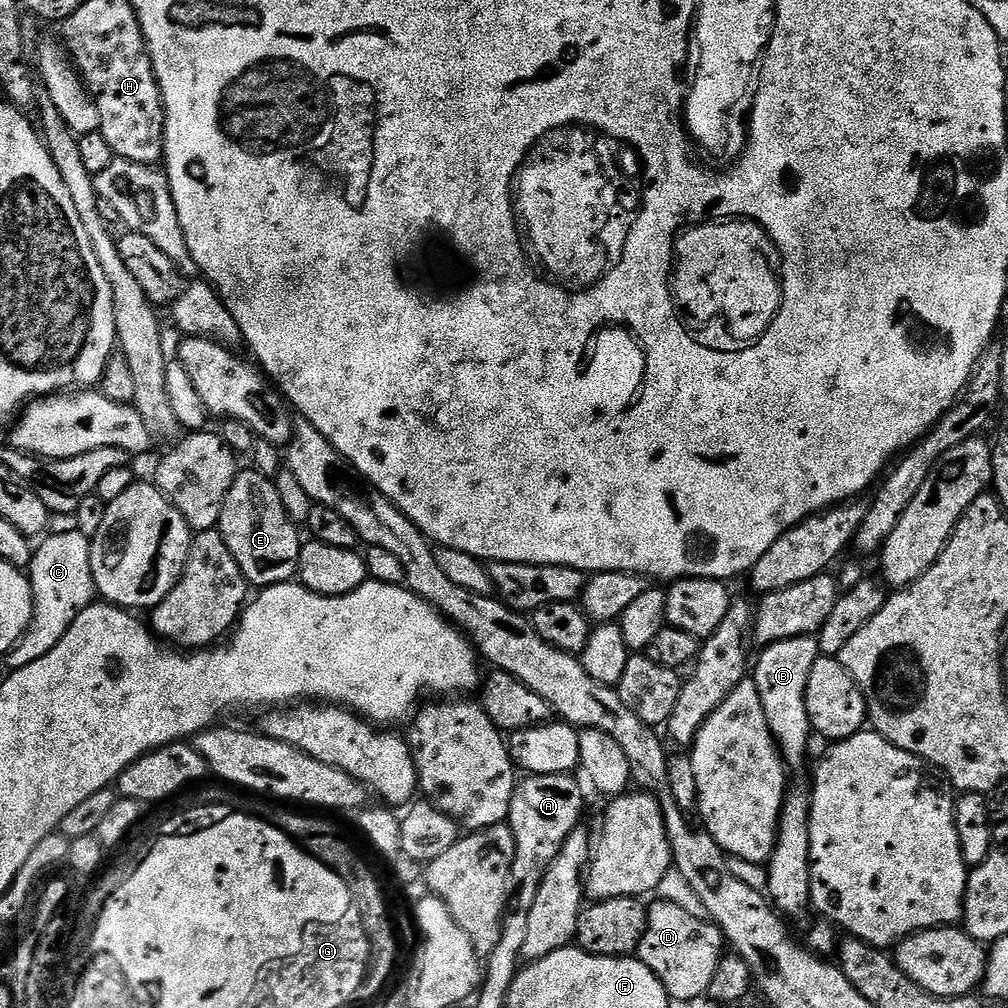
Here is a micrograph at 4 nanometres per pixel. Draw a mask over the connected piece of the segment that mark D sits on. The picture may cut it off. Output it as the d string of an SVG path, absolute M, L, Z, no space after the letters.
M659 898L653 899L653 901L653 904L647 905L646 934L642 934L638 959L655 974L658 982L662 982L669 1001L696 1000L699 996L707 997L708 987L714 982L714 970L718 970L718 964L726 954L726 941L723 932L711 920L694 918L694 914L682 910L682 906L674 906L674 902L666 902Z

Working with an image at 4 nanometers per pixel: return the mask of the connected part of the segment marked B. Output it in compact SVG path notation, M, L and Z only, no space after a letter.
M816 636L786 638L782 642L767 645L761 652L764 653L754 660L754 679L758 686L758 698L762 698L762 710L766 710L766 722L770 726L776 744L780 747L780 755L783 756L785 765L795 770L803 766L804 759L808 756L808 739L813 739L814 736L810 714L806 714L806 682L810 682L810 669L821 655L820 642Z

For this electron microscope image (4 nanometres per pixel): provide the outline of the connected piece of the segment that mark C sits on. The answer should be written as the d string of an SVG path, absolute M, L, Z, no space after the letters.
M78 530L52 532L43 537L40 542L41 544L38 544L33 551L32 560L28 567L32 601L35 604L35 608L32 611L31 624L15 648L5 653L3 660L7 671L21 669L48 654L65 636L66 630L70 628L78 614L84 608L88 608L96 598L96 583L93 580L92 559L90 558L90 550L92 549L91 537L82 534Z

